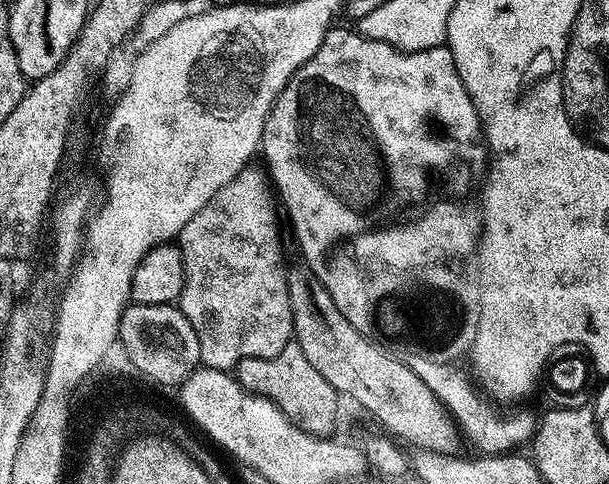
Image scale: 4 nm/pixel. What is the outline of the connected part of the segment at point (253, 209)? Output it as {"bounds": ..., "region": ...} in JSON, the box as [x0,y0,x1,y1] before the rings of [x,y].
{"bounds":[177,166,293,370],"region":[[[255,166],[243,168],[229,186],[217,190],[217,194],[185,222],[177,237],[185,266],[185,282],[177,305],[197,334],[204,368],[231,370],[245,358],[273,358],[273,354],[281,354],[293,340],[293,310],[286,285],[287,264],[279,246],[269,184],[260,172]]]}

